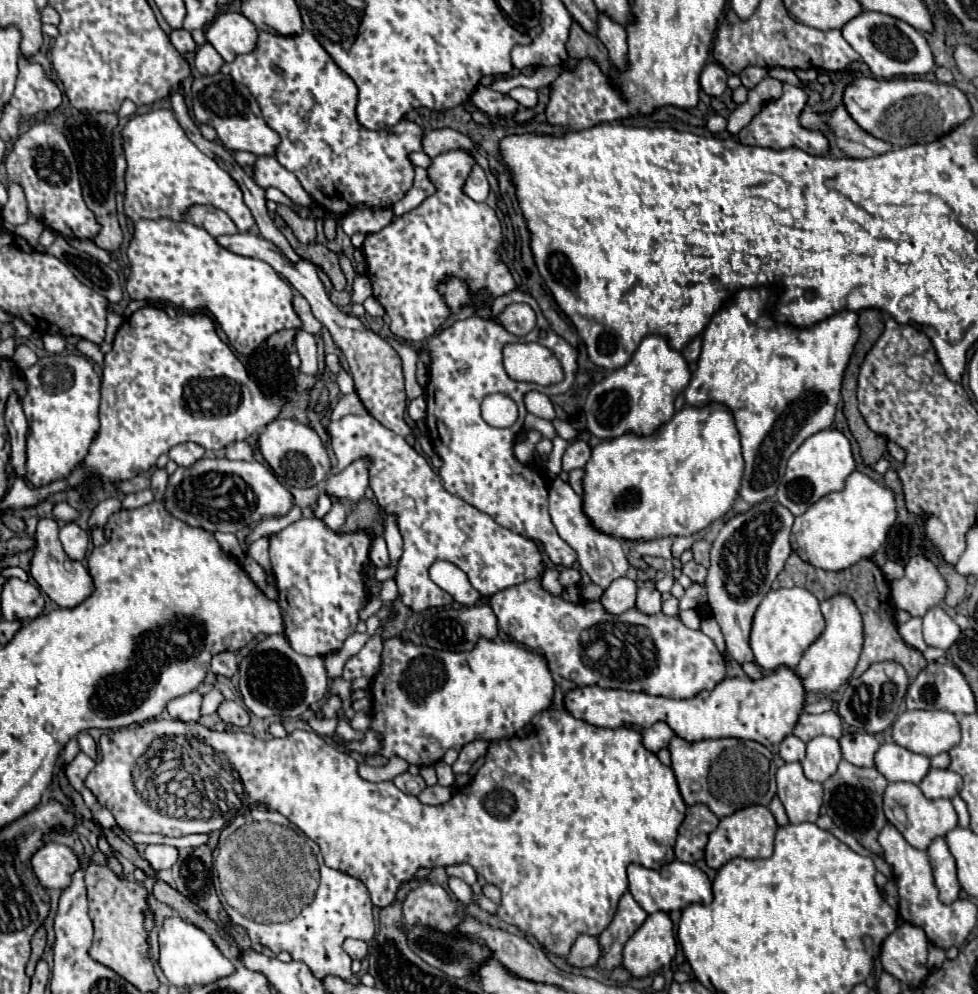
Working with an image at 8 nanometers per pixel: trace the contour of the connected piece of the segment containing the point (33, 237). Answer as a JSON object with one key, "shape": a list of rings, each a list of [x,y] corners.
{"shape":[[[29,218],[25,224],[19,224],[19,226],[15,228],[15,234],[23,236],[31,246],[35,246],[37,240],[39,240],[39,236],[41,236],[41,232],[43,232],[43,228],[45,228],[45,224],[43,224],[41,220]]]}

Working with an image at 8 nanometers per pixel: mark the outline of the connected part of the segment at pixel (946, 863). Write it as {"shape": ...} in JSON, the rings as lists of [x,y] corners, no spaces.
{"shape":[[[935,838],[929,848],[927,848],[929,860],[931,860],[931,868],[933,868],[933,878],[935,878],[935,886],[939,888],[939,900],[943,904],[951,904],[953,900],[957,900],[959,896],[959,882],[957,882],[957,874],[955,874],[955,860],[947,848],[945,838]]]}

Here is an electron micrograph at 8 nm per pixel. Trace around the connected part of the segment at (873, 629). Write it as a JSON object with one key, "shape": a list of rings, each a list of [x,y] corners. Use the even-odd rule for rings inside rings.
{"shape":[[[791,554],[789,560],[785,562],[785,568],[777,576],[775,586],[799,586],[799,588],[805,588],[819,602],[825,602],[825,600],[833,598],[835,594],[847,594],[857,604],[857,610],[863,616],[865,644],[863,644],[863,652],[861,652],[861,658],[859,658],[859,664],[857,664],[853,676],[861,676],[875,662],[893,660],[893,662],[901,664],[905,668],[905,672],[907,672],[907,676],[911,680],[915,680],[915,676],[927,666],[927,660],[923,658],[923,654],[919,650],[907,646],[903,642],[903,638],[899,636],[897,626],[893,622],[893,602],[889,602],[891,600],[889,586],[885,582],[885,576],[881,574],[881,570],[875,566],[873,560],[861,560],[861,562],[853,564],[851,568],[845,568],[845,570],[839,570],[839,572],[827,572],[827,570],[815,568],[815,566],[803,562],[799,556]]]}

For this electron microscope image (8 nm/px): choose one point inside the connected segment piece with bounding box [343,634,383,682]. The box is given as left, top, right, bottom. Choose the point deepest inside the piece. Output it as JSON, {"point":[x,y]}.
{"point":[366,663]}

